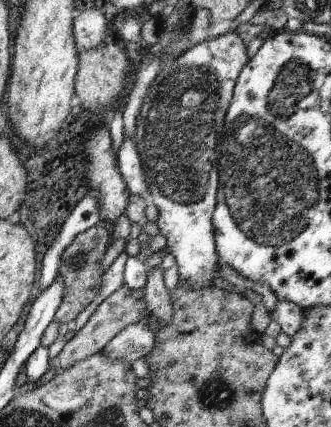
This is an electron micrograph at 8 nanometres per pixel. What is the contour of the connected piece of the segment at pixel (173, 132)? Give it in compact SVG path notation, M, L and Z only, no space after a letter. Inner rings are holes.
M237 29L223 33L214 39L209 39L209 41L201 39L195 42L192 48L185 49L184 52L179 53L177 58L172 58L167 66L162 65L161 69L155 77L155 81L149 91L149 103L148 105L143 105L143 109L137 118L137 129L135 134L136 148L139 157L142 158L142 166L145 174L145 181L148 185L149 200L148 202L154 203L159 211L159 216L156 221L160 234L167 239L166 247L170 251L177 262L178 274L180 279L187 282L192 288L210 288L213 286L211 279L213 277L219 277L217 273L217 264L220 263L219 253L216 249L215 233L212 224L213 215L215 213L215 195L217 195L217 187L220 187L220 183L217 183L217 167L215 163L219 163L219 153L217 153L217 147L219 147L219 139L222 139L224 135L224 121L225 113L228 113L229 99L231 99L231 93L233 93L233 87L235 87L235 81L237 81L237 75L241 73L241 69L244 69L245 64L248 63L249 57L247 56L246 50L247 44L239 37Z

